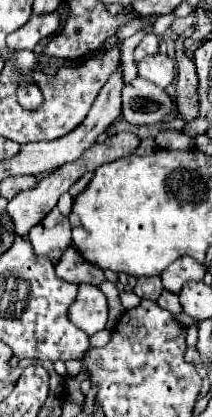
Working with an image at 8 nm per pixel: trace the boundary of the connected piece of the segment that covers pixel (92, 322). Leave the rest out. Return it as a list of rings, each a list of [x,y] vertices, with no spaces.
[[[80,284],[76,300],[68,308],[68,318],[88,336],[104,330],[108,320],[108,304],[102,290],[90,284]]]

